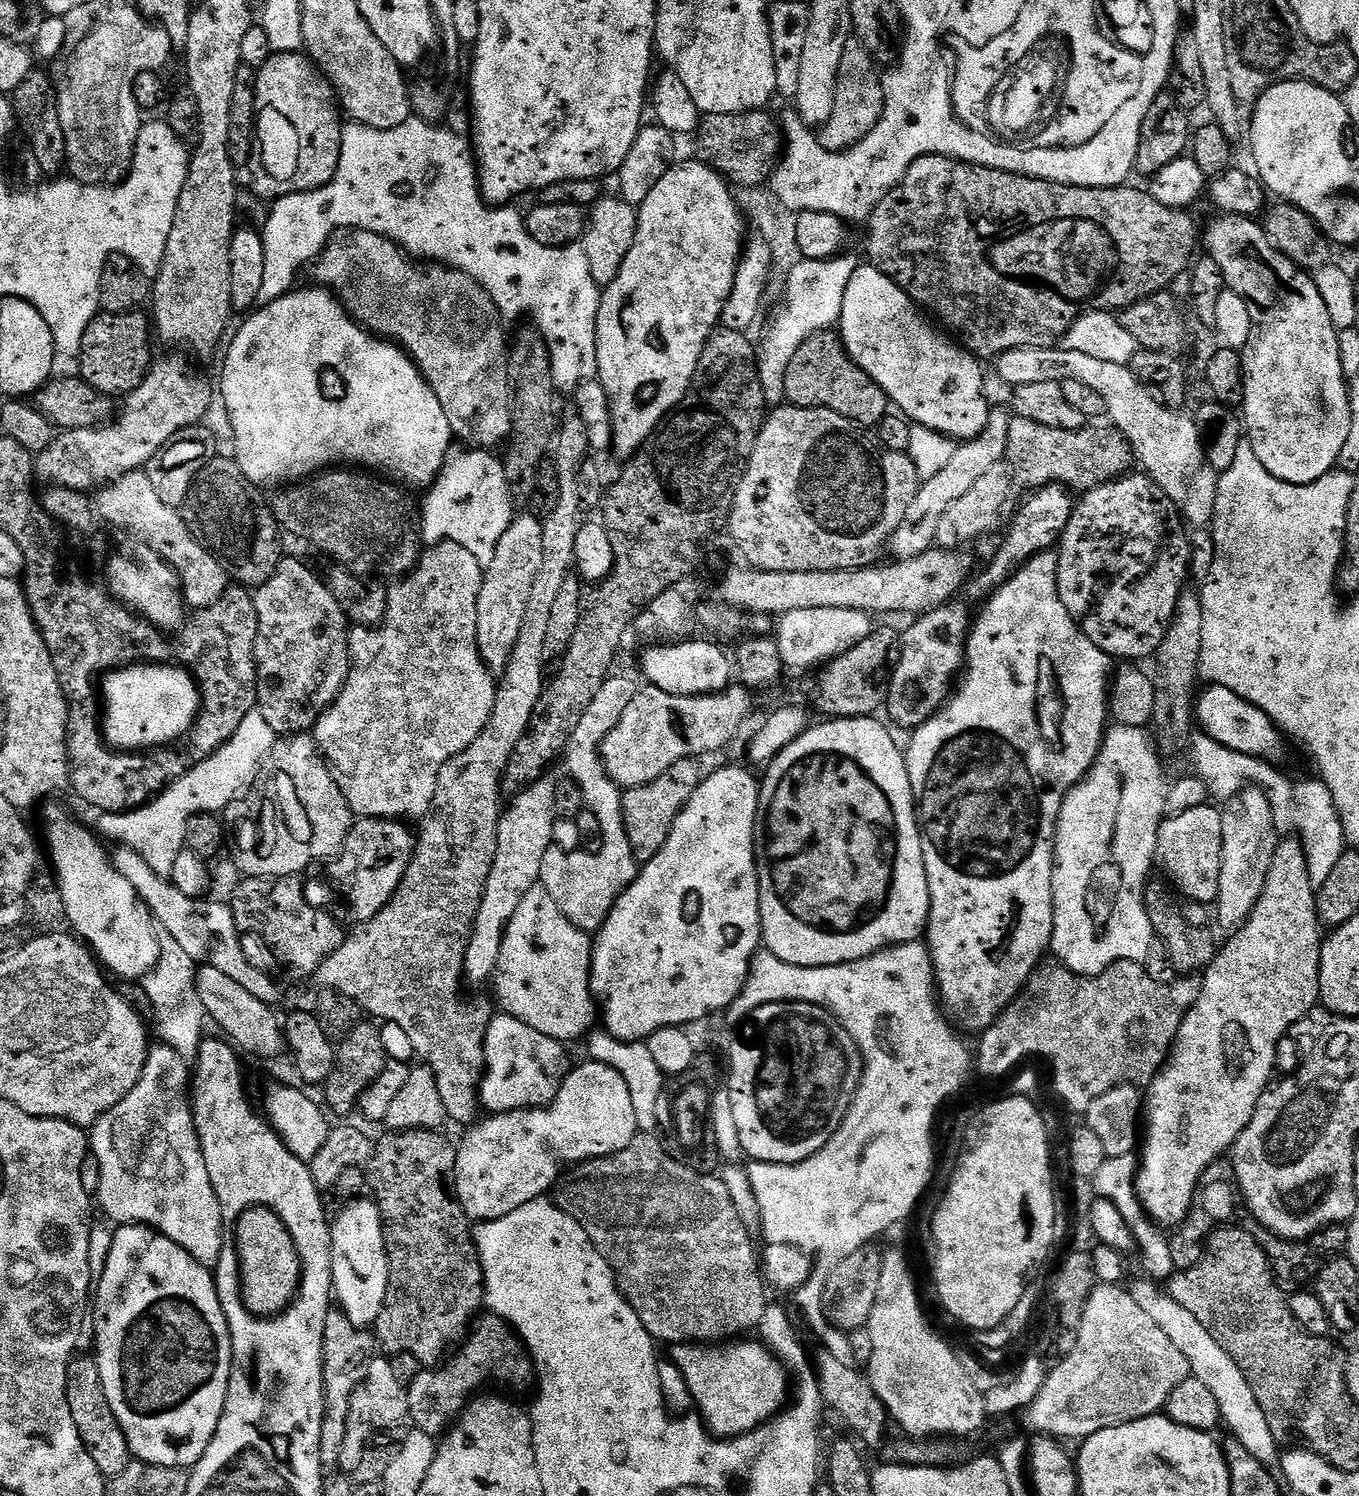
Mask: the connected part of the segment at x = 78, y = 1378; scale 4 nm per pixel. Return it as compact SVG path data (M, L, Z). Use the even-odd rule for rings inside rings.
M82 1356L73 1359L67 1368L67 1402L70 1405L71 1418L78 1429L79 1437L86 1446L90 1458L105 1479L112 1479L122 1474L126 1466L132 1463L128 1440L117 1422L117 1418L110 1410L109 1399L106 1398L105 1388L101 1386L100 1368L95 1359Z

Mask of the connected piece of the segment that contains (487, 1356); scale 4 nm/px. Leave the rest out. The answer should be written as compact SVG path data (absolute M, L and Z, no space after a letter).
M481 1315L467 1333L460 1350L456 1357L453 1355L443 1366L435 1370L422 1370L414 1382L407 1385L407 1419L412 1422L411 1427L415 1431L424 1432L433 1438L447 1433L456 1417L467 1408L474 1393L480 1390L475 1388L482 1387L487 1380L497 1380L508 1388L524 1388L533 1383L532 1357L520 1343L520 1337L499 1316Z

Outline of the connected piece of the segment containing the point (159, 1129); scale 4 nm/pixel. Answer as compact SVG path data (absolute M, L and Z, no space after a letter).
M160 1042L149 1047L148 1057L144 1063L142 1076L138 1078L138 1082L134 1086L134 1090L130 1090L130 1094L126 1094L126 1098L122 1098L122 1102L118 1102L118 1106L114 1106L106 1114L102 1114L96 1120L96 1123L90 1128L90 1152L94 1157L96 1155L96 1164L100 1167L100 1200L98 1196L98 1204L104 1207L104 1212L113 1220L113 1225L123 1226L125 1224L142 1224L146 1228L152 1228L155 1232L160 1232L166 1238L170 1238L170 1242L174 1242L178 1246L182 1246L182 1250L186 1250L186 1254L194 1257L203 1268L212 1270L220 1263L221 1256L225 1255L224 1248L224 1227L226 1221L218 1198L212 1189L210 1182L210 1174L206 1170L206 1158L202 1154L202 1146L200 1139L196 1133L196 1123L192 1117L192 1100L190 1099L190 1066L187 1061L182 1059L175 1050L168 1044Z

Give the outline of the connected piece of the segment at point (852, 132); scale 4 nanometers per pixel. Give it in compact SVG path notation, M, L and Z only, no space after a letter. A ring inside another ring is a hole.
M849 38L846 42L846 50L842 50L842 62L838 66L838 78L836 79L836 93L834 94L834 106L830 118L818 129L818 137L826 151L844 152L854 147L860 140L865 140L874 130L874 126L880 120L880 114L884 109L884 82L878 71L872 56L860 44L859 40Z

